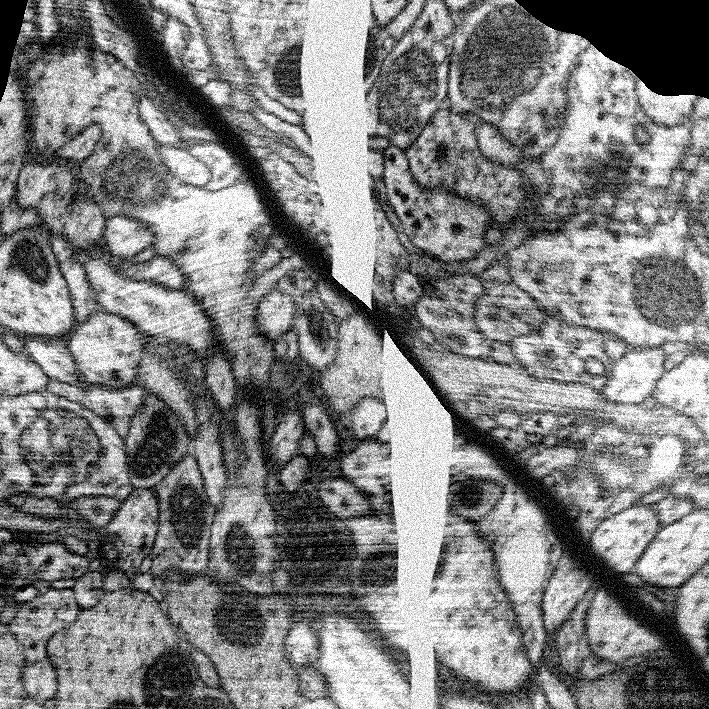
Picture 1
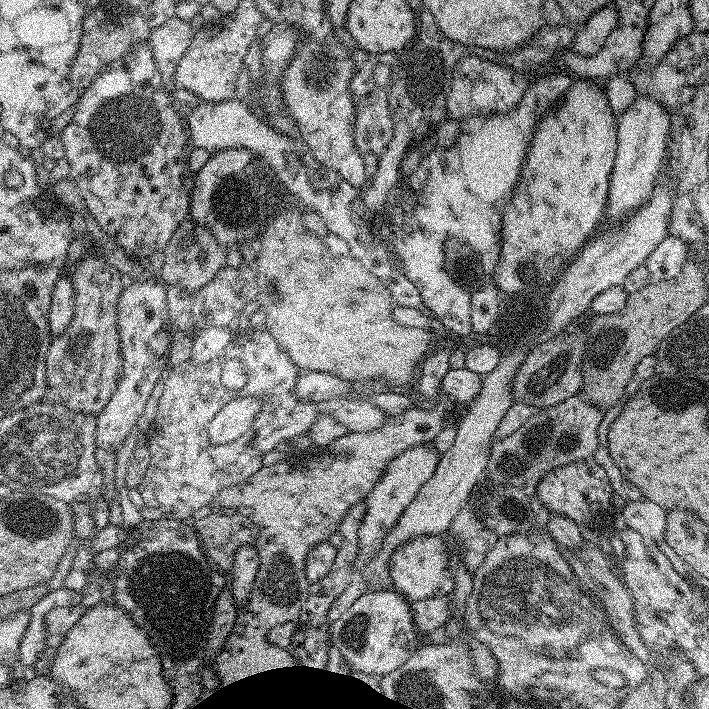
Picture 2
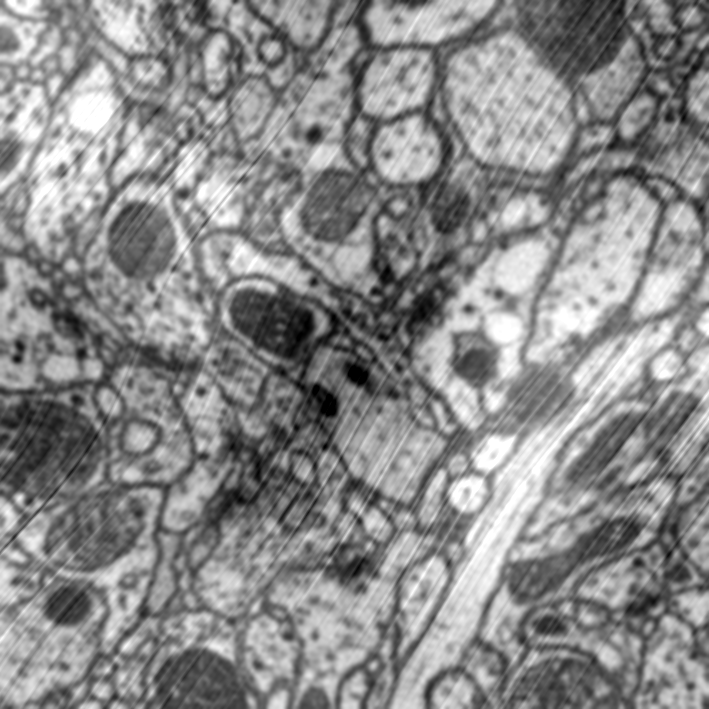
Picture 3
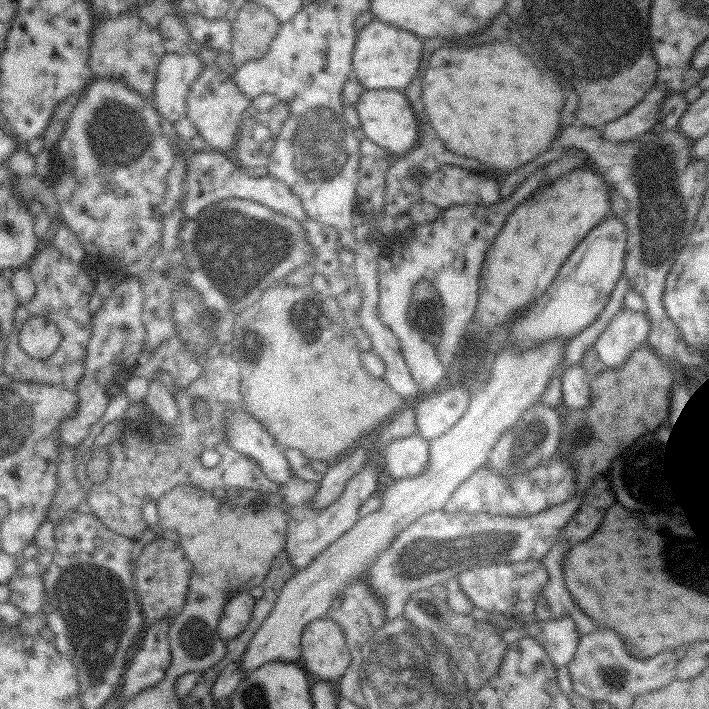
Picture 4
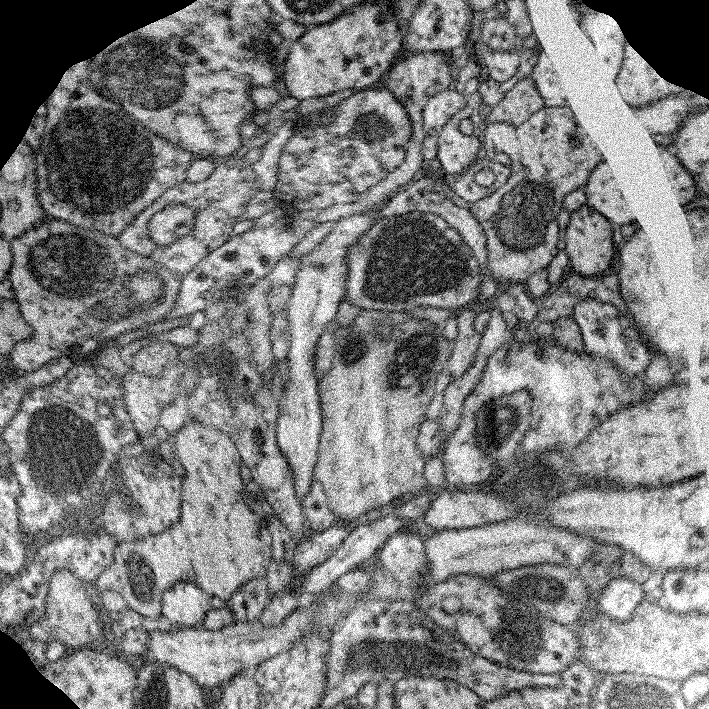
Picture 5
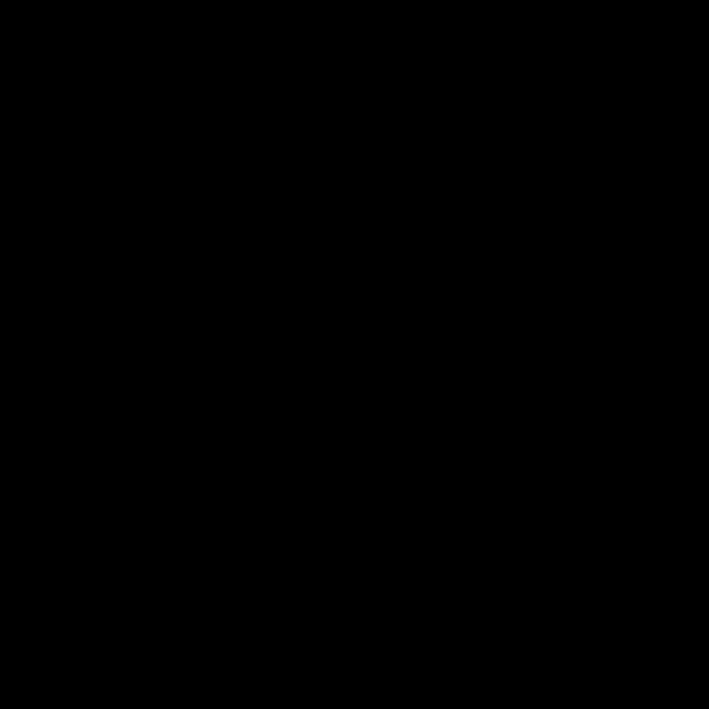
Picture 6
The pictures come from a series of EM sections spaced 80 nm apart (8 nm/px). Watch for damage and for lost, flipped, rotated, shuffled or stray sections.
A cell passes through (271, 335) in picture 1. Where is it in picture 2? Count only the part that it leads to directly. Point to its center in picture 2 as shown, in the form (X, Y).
(361, 416)

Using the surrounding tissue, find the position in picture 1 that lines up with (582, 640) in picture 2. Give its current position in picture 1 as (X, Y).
(32, 471)

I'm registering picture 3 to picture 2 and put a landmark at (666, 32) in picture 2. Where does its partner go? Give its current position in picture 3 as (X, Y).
(696, 122)

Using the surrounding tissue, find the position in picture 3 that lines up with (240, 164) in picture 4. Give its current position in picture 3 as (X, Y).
(244, 243)

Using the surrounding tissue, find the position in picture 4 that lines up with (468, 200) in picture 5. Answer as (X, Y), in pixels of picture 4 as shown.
(253, 166)

